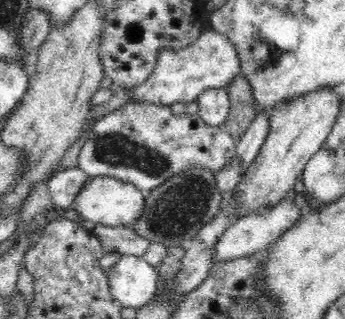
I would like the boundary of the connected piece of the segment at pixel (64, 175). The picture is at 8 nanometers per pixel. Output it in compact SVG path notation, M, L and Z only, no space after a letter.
M67 167L55 173L47 182L47 188L54 207L63 211L73 208L76 196L88 182L89 176L80 167Z

